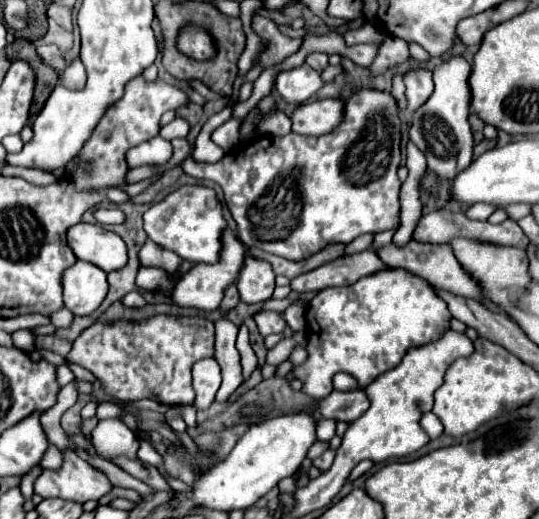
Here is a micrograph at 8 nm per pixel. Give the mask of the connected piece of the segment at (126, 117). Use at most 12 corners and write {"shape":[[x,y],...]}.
{"shape":[[132,78],[64,170],[76,190],[126,186],[126,152],[189,102]]}

